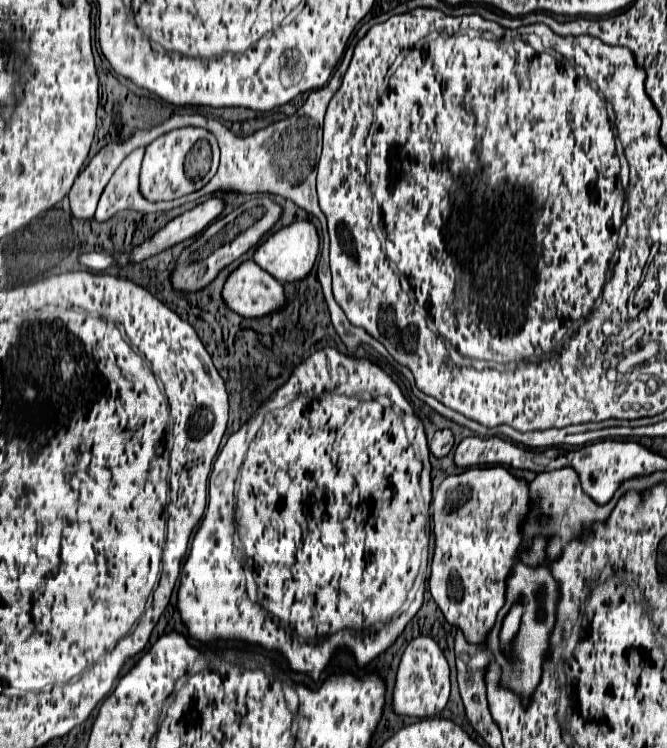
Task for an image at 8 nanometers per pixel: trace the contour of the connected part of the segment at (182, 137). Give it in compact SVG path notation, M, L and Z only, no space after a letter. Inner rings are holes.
M179 128L179 130L171 130L163 136L159 136L157 140L153 140L147 150L145 150L145 158L143 158L143 166L141 166L141 178L139 178L139 190L141 196L149 202L163 202L163 200L177 200L185 194L191 194L199 188L203 188L207 184L207 180L211 178L211 174L215 172L215 168L211 166L209 170L205 170L201 178L197 180L189 180L185 176L185 156L189 154L189 150L197 144L209 144L209 146L217 146L215 138L211 132L203 130L203 128Z

